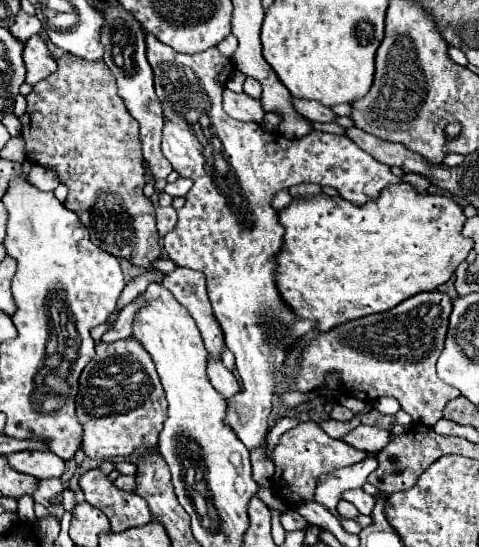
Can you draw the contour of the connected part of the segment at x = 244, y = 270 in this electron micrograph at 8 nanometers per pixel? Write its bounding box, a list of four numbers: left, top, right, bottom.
[145,34,401,452]

